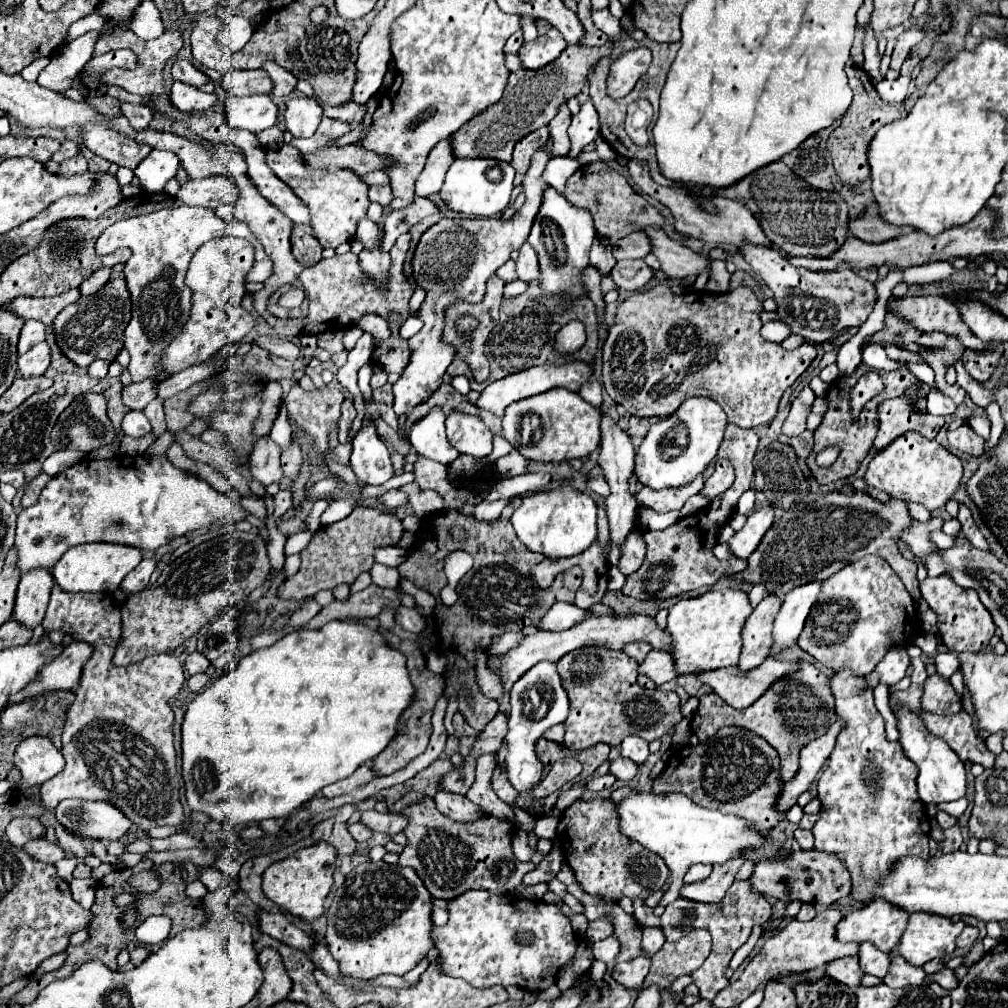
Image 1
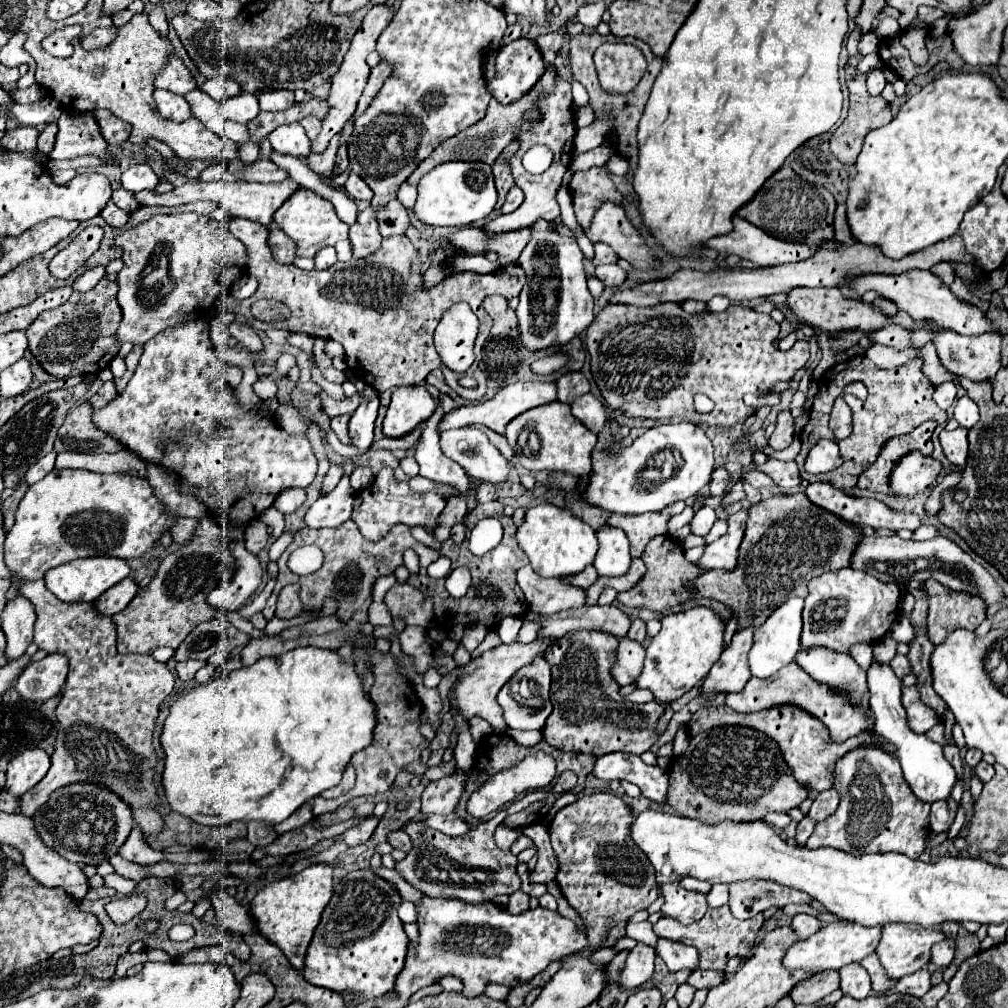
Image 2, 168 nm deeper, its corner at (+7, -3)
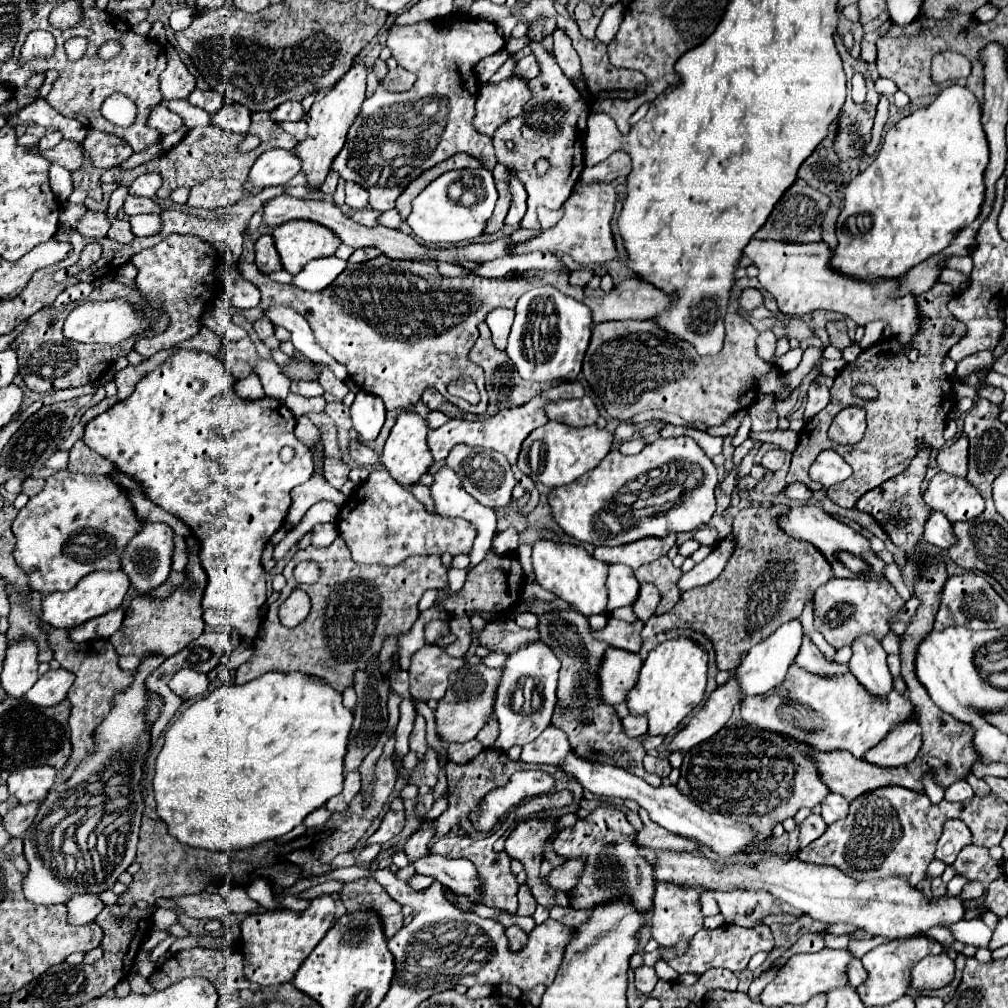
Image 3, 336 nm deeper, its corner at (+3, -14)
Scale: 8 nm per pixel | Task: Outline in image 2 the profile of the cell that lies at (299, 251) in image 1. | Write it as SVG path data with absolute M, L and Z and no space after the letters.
M271 224L269 230L269 246L273 250L273 258L281 264L291 264L295 260L295 246L293 240L289 240L289 236L285 236L285 232L281 232L277 228L277 224Z

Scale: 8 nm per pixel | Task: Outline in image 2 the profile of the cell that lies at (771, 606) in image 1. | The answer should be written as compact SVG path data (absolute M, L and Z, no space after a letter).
M753 626L735 632L731 644L723 650L719 662L711 668L703 682L703 694L707 698L719 692L741 692L741 688L747 684L751 678L747 656L749 648L753 646L753 634Z

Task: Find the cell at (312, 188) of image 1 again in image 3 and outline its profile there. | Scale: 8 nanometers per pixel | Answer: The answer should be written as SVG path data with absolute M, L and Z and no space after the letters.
M291 221L273 229L275 249L287 273L299 273L309 261L329 257L337 251L341 241L333 231L311 221Z

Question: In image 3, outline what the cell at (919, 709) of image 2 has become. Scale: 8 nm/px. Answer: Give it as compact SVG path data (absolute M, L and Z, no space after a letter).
M915 719L899 723L877 747L867 751L863 759L877 767L903 767L917 757L921 747L921 727Z

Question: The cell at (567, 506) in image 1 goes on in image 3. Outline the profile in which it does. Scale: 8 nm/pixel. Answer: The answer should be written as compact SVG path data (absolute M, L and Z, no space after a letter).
M537 541L533 547L533 569L535 581L557 595L581 615L609 615L607 611L607 565L593 559L583 547L575 547L569 543L553 543L553 541Z

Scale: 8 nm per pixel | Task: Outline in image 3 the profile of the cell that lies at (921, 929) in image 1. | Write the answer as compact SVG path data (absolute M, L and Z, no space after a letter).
M915 935L913 939L895 939L889 941L885 945L879 945L875 949L871 949L869 953L863 955L863 967L867 971L867 981L857 987L857 993L861 997L861 1001L865 1003L865 1007L873 1007L873 1005L887 1005L899 997L903 997L909 991L909 971L911 967L921 961L927 955L937 955L941 953L941 945L929 937L923 935Z

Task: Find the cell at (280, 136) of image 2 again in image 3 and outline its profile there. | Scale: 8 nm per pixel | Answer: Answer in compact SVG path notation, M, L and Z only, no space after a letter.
M271 149L265 151L249 171L247 181L253 189L263 191L265 187L277 187L289 183L301 171L301 161L293 151Z

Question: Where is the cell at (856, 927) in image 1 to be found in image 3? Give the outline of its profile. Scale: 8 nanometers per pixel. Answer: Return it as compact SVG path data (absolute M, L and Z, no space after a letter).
M823 949L819 953L801 953L801 955L793 955L789 959L789 963L779 969L777 977L761 991L759 1001L765 1007L783 1007L787 1003L791 1005L801 1005L805 1001L809 1001L813 995L817 993L827 993L831 989L843 987L847 985L847 973L845 967L851 959L851 953L847 949Z

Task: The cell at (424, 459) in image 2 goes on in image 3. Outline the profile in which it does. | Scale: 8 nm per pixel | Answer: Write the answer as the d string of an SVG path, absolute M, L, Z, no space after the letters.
M443 467L435 475L431 495L435 499L435 509L439 515L461 517L477 527L477 539L475 539L473 551L469 553L471 557L469 567L475 567L477 563L481 563L483 557L489 553L491 539L495 535L495 525L497 525L495 511L489 507L483 507L471 495L467 495L467 491L461 487L459 477L447 467Z

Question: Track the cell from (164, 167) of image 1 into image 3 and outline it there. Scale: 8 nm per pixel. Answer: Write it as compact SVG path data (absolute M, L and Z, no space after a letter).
M145 173L145 175L139 175L131 183L129 193L137 195L137 197L155 197L155 193L157 193L159 187L161 187L161 175L157 175L157 173Z

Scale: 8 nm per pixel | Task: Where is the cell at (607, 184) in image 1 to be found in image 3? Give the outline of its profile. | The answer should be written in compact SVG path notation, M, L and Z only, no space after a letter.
M615 151L605 161L597 163L595 167L585 167L581 181L583 183L597 183L597 181L613 181L617 177L627 177L631 173L631 157L625 151Z

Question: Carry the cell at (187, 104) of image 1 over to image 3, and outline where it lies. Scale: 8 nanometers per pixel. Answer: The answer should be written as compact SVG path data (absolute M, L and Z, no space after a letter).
M163 103L157 105L157 107L153 107L147 123L149 123L149 127L157 129L161 135L169 135L169 133L177 131L183 125L181 117L179 115L173 115L173 111L169 111Z

